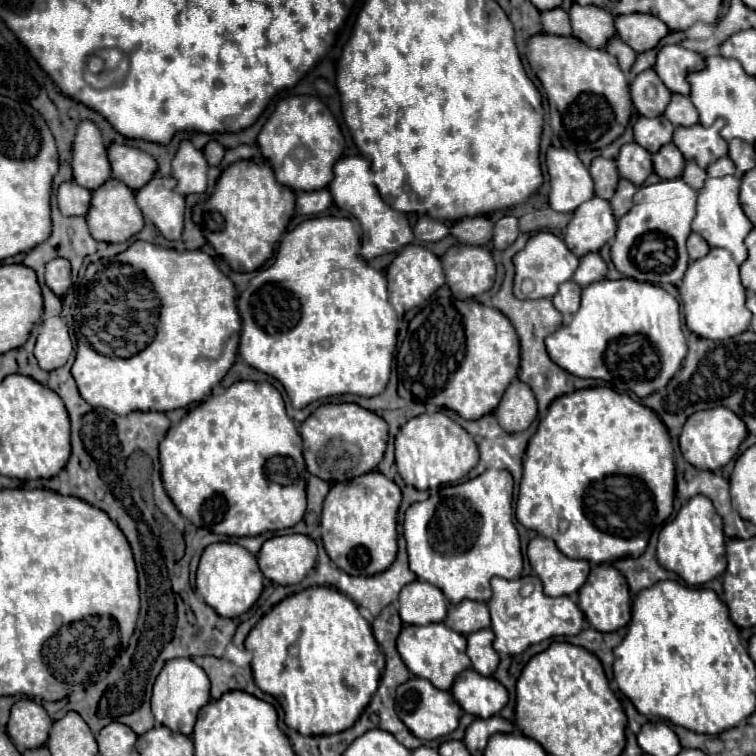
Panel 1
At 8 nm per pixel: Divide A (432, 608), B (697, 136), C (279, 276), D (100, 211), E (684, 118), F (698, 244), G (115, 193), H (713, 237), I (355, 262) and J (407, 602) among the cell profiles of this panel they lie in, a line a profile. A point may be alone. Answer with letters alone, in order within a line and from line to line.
A J
B
C I
D G
E
F
H

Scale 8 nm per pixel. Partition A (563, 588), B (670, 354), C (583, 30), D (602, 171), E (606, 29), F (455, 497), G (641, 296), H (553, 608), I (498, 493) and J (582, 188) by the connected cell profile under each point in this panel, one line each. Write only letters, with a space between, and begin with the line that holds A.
A
B G
C E
D
F I
H
J

